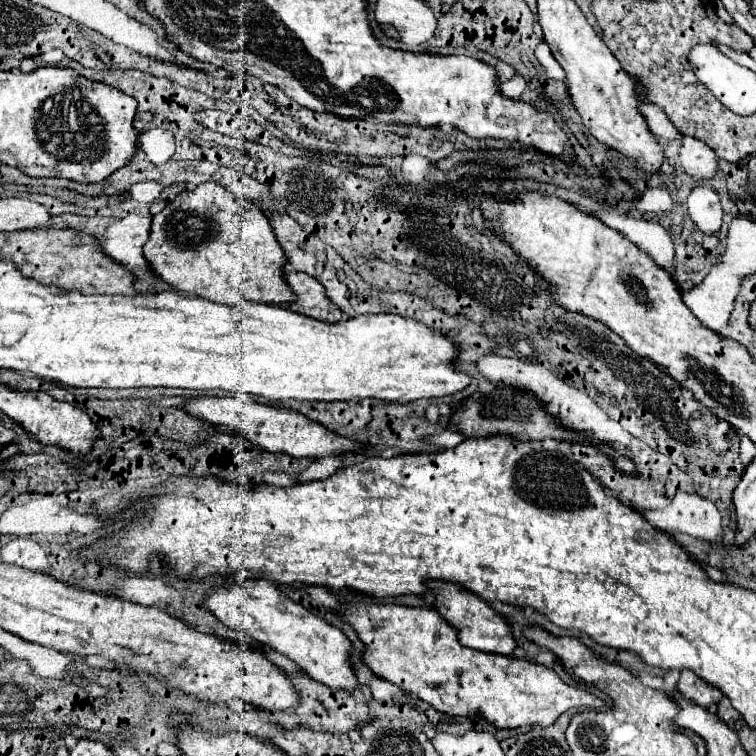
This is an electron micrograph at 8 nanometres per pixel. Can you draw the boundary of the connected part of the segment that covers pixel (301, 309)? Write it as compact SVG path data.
M289 272L285 276L285 280L289 282L291 290L297 294L295 304L285 304L287 308L291 308L297 314L315 318L315 320L323 320L323 322L339 322L343 312L339 310L337 304L333 304L327 294L325 288L309 274L303 272Z

